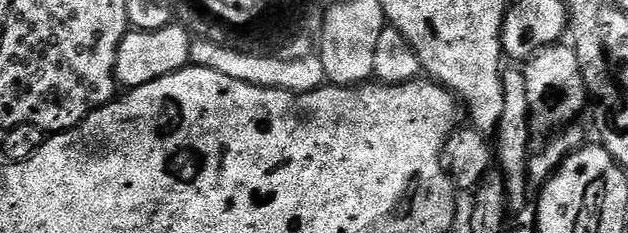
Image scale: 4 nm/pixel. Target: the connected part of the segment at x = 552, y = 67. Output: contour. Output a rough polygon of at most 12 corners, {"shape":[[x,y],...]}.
{"shape":[[540,47],[523,67],[529,124],[557,133],[587,104],[577,51]]}

